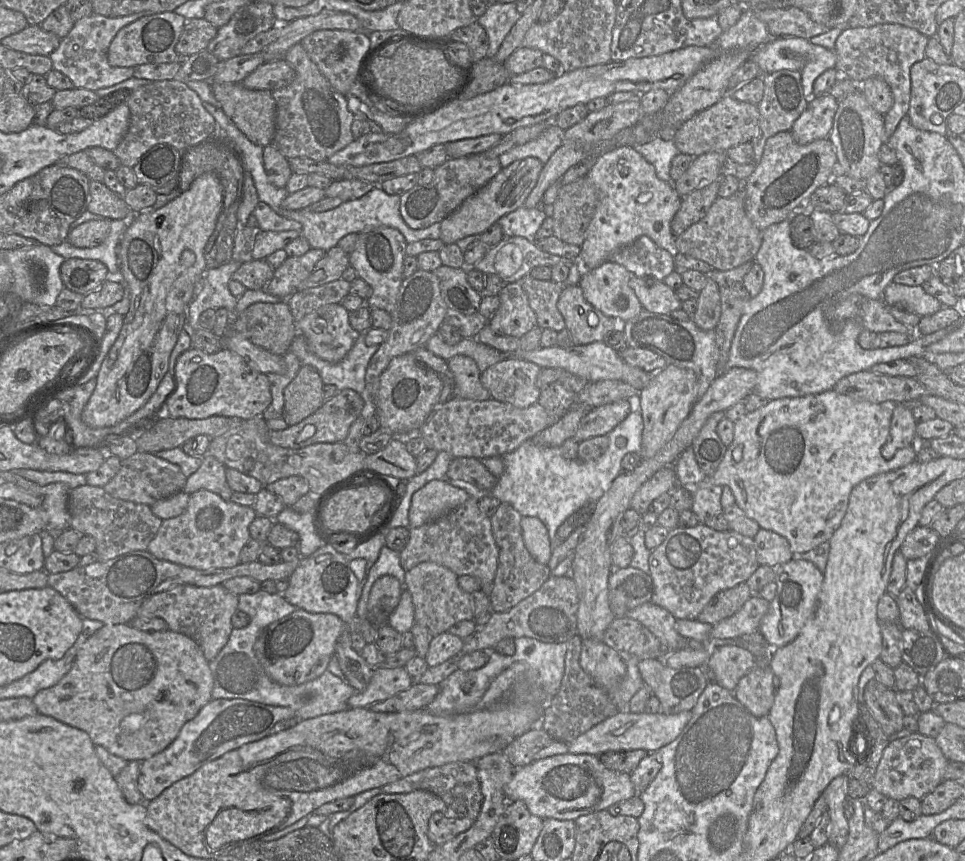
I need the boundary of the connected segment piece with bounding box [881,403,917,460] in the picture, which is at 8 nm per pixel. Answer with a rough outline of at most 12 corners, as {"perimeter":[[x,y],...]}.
{"perimeter":[[892,405],[889,437],[881,448],[885,459],[913,444],[917,436],[912,410]]}

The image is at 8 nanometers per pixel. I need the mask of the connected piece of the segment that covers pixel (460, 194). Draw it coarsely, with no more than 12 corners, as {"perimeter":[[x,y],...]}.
{"perimeter":[[483,154],[447,159],[400,195],[412,229],[440,223],[501,169]]}

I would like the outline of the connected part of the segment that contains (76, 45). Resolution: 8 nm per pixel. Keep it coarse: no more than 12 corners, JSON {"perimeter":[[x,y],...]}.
{"perimeter":[[93,13],[75,22],[49,56],[75,88],[92,91],[134,77],[110,66],[121,28],[148,15]]}

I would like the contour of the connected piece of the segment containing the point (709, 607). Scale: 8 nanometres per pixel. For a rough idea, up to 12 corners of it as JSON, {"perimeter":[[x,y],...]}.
{"perimeter":[[746,582],[718,592],[697,619],[711,626],[752,596]]}

